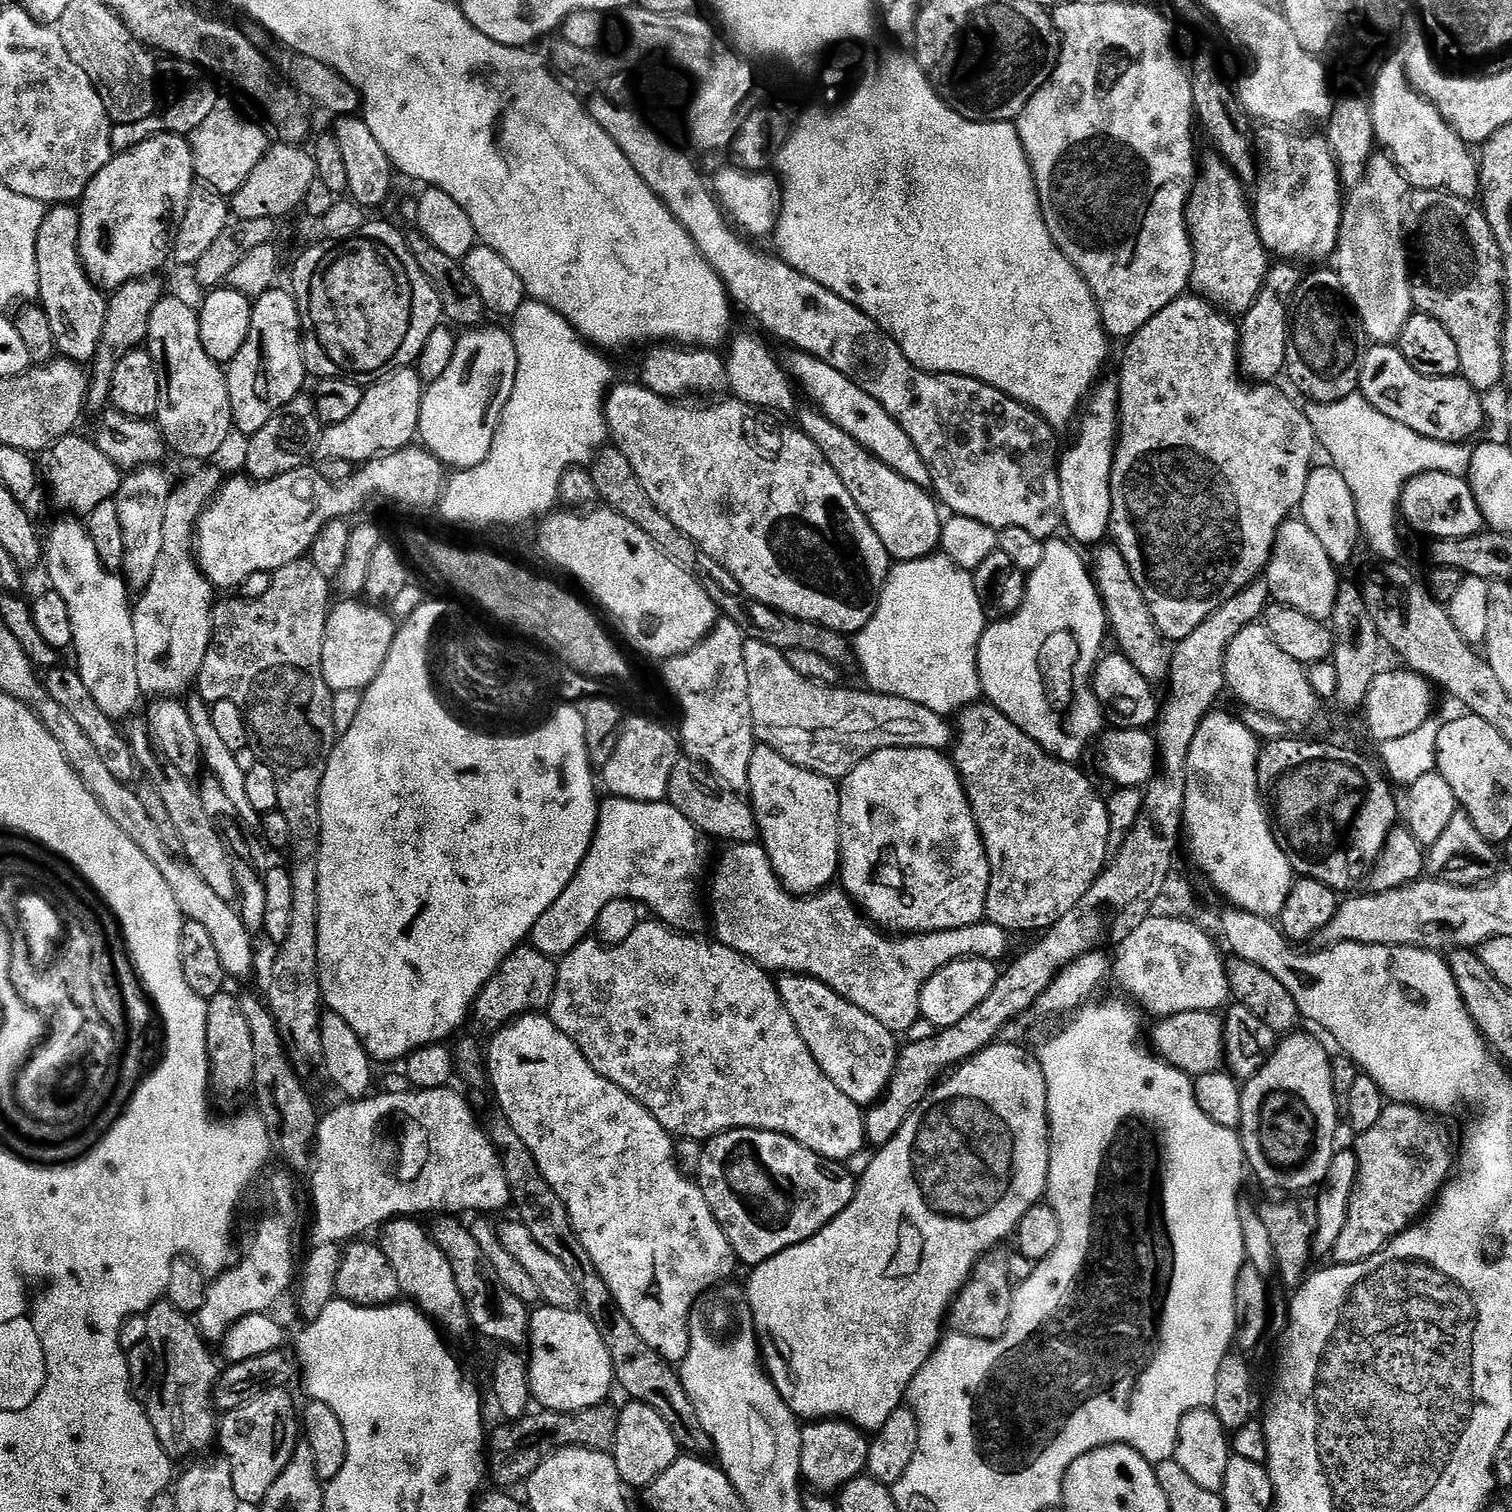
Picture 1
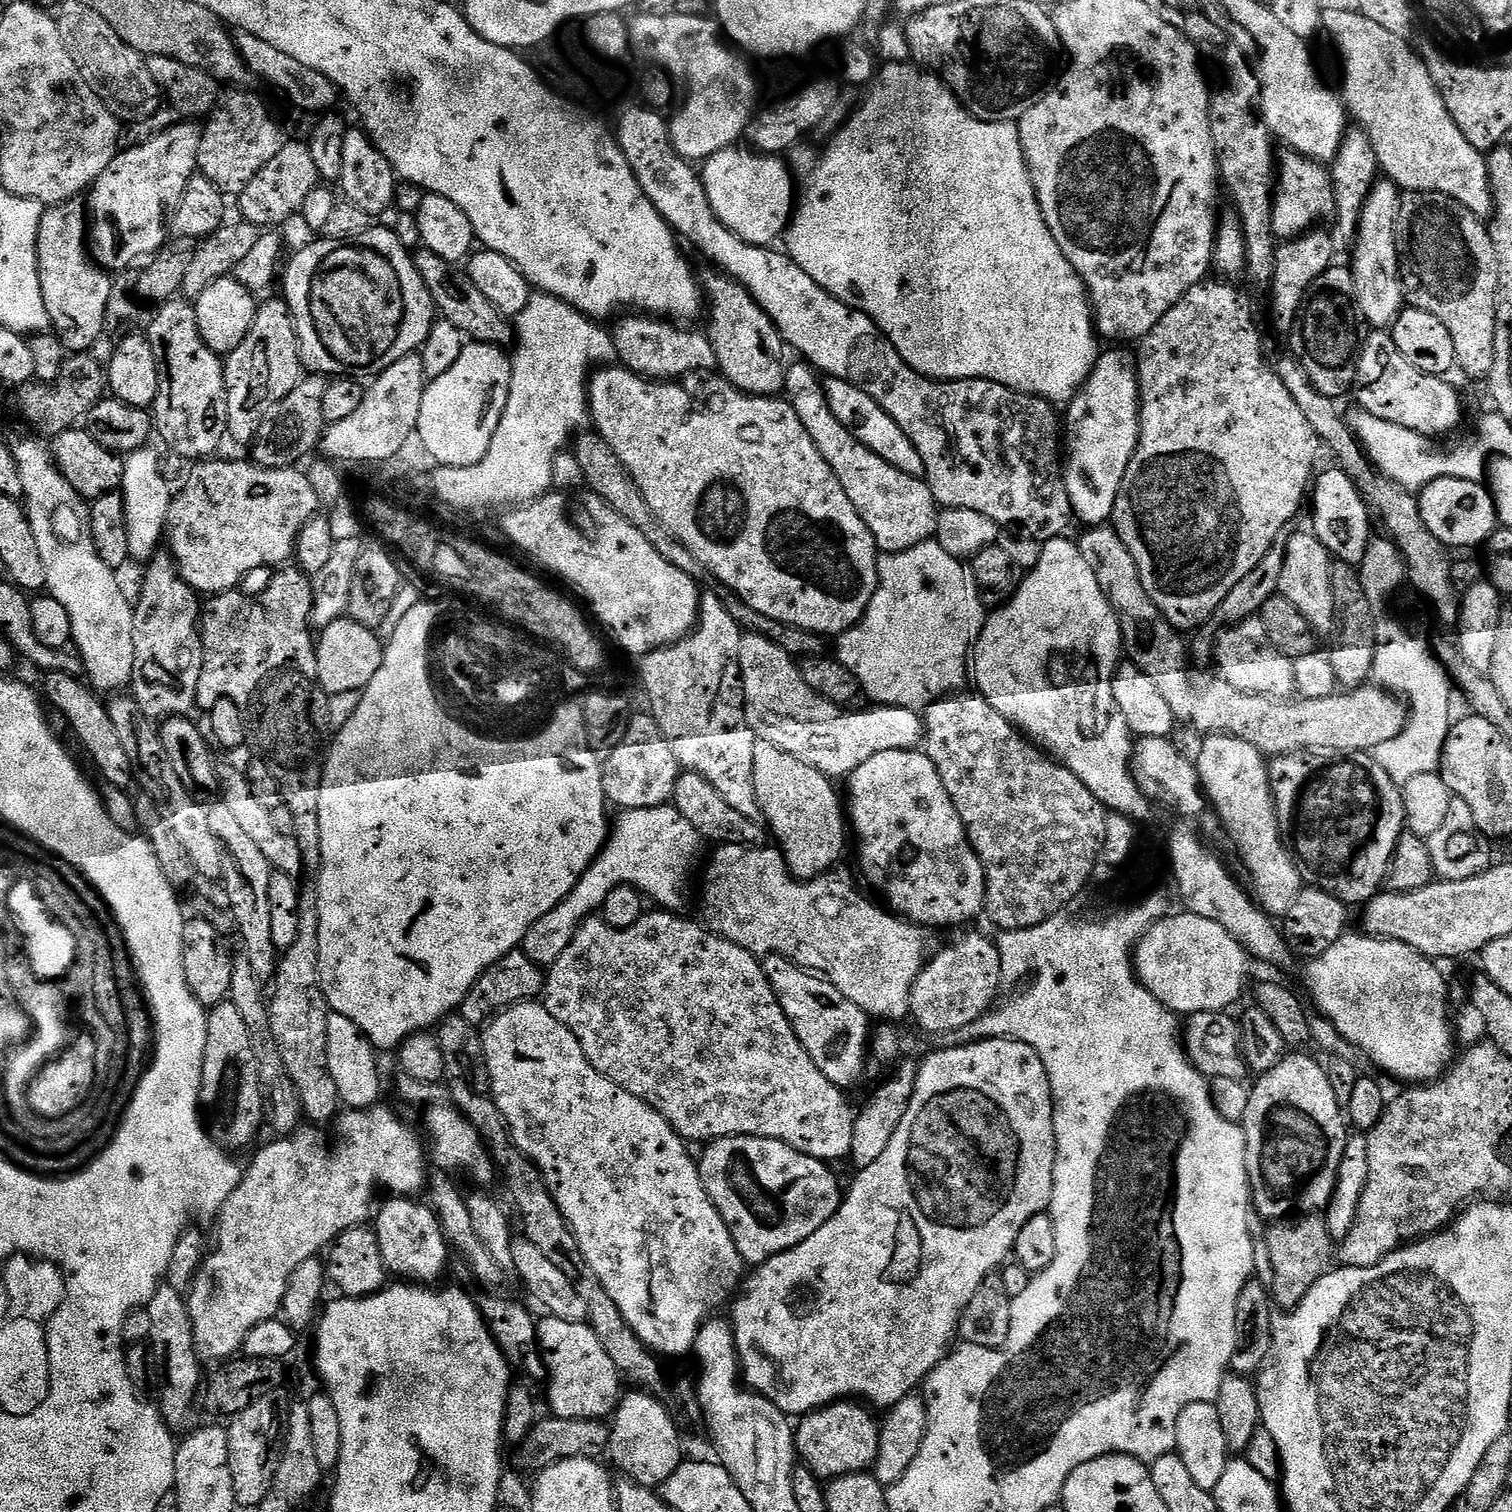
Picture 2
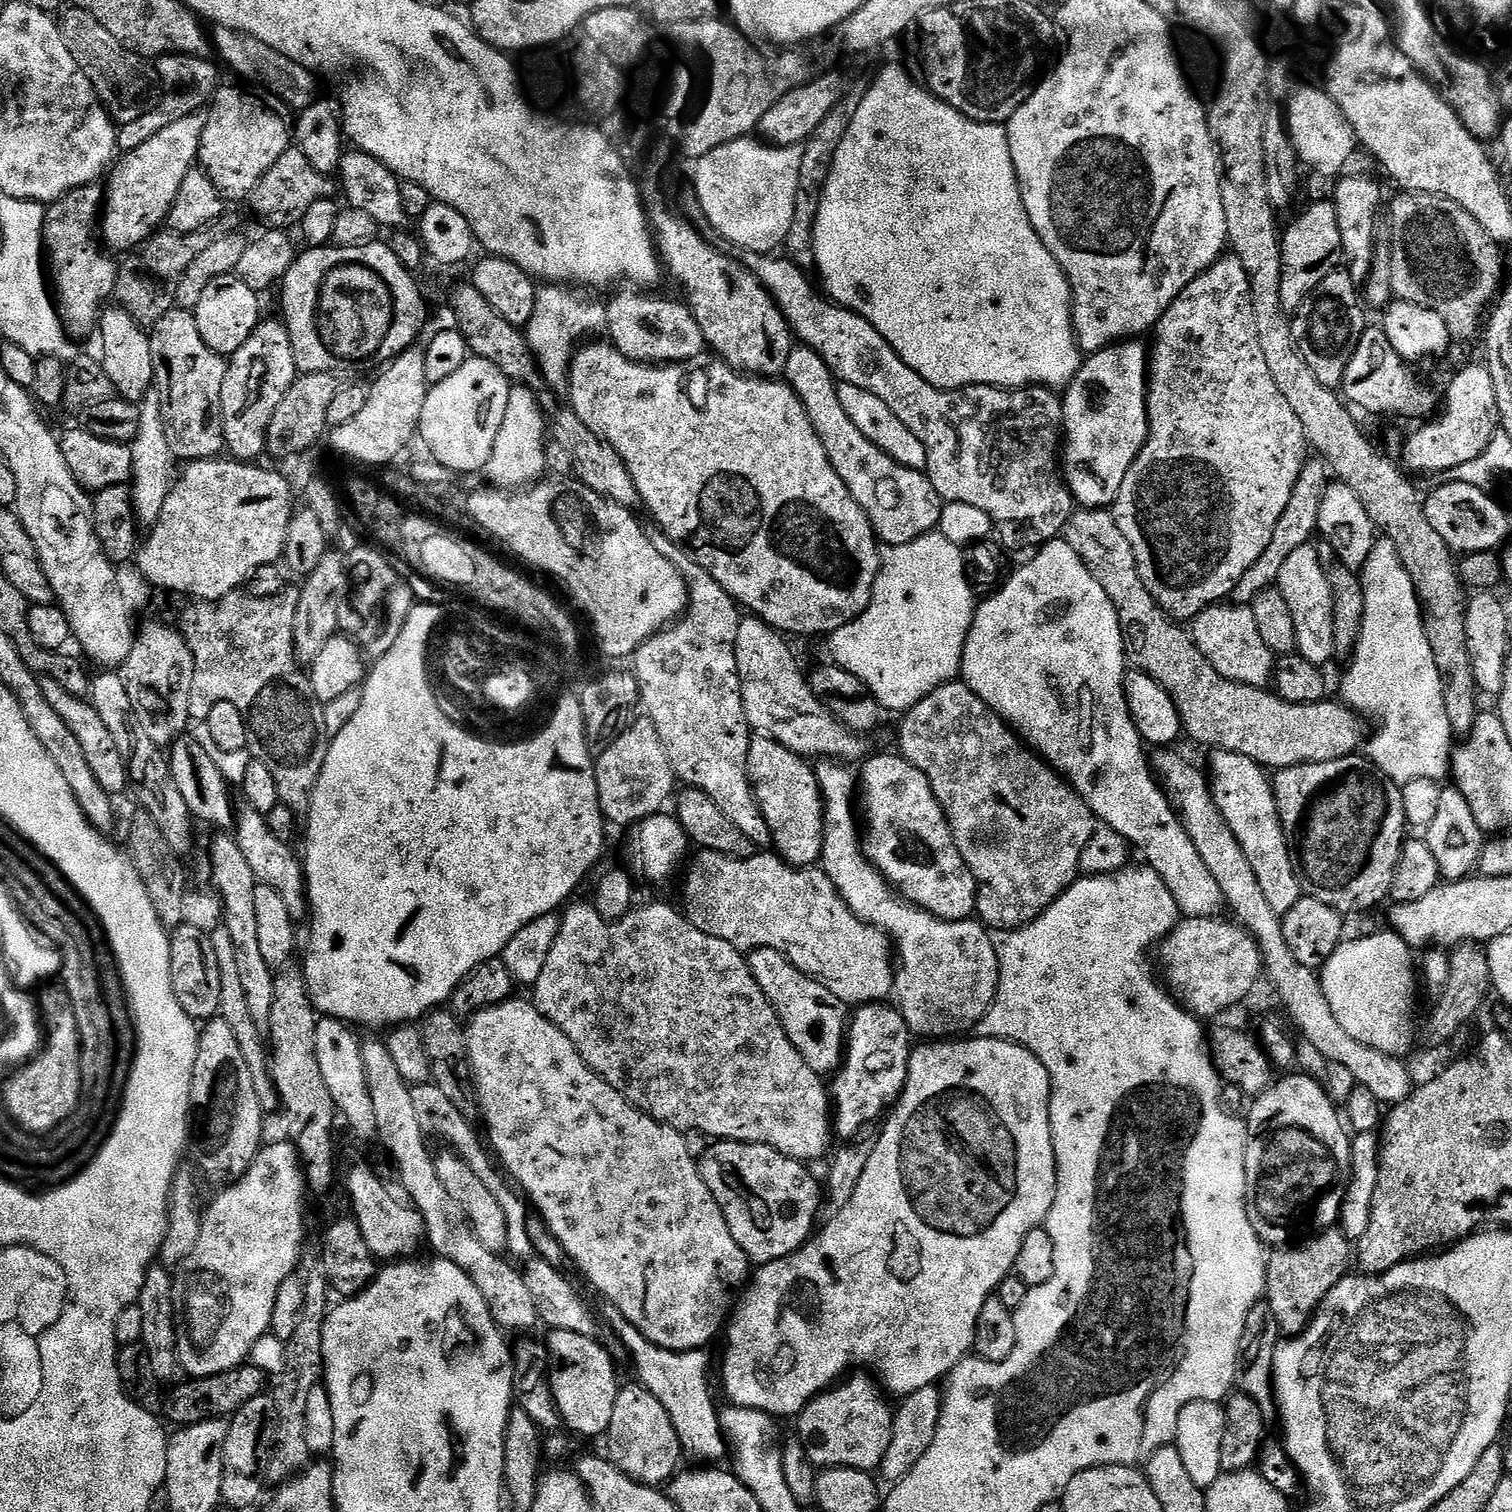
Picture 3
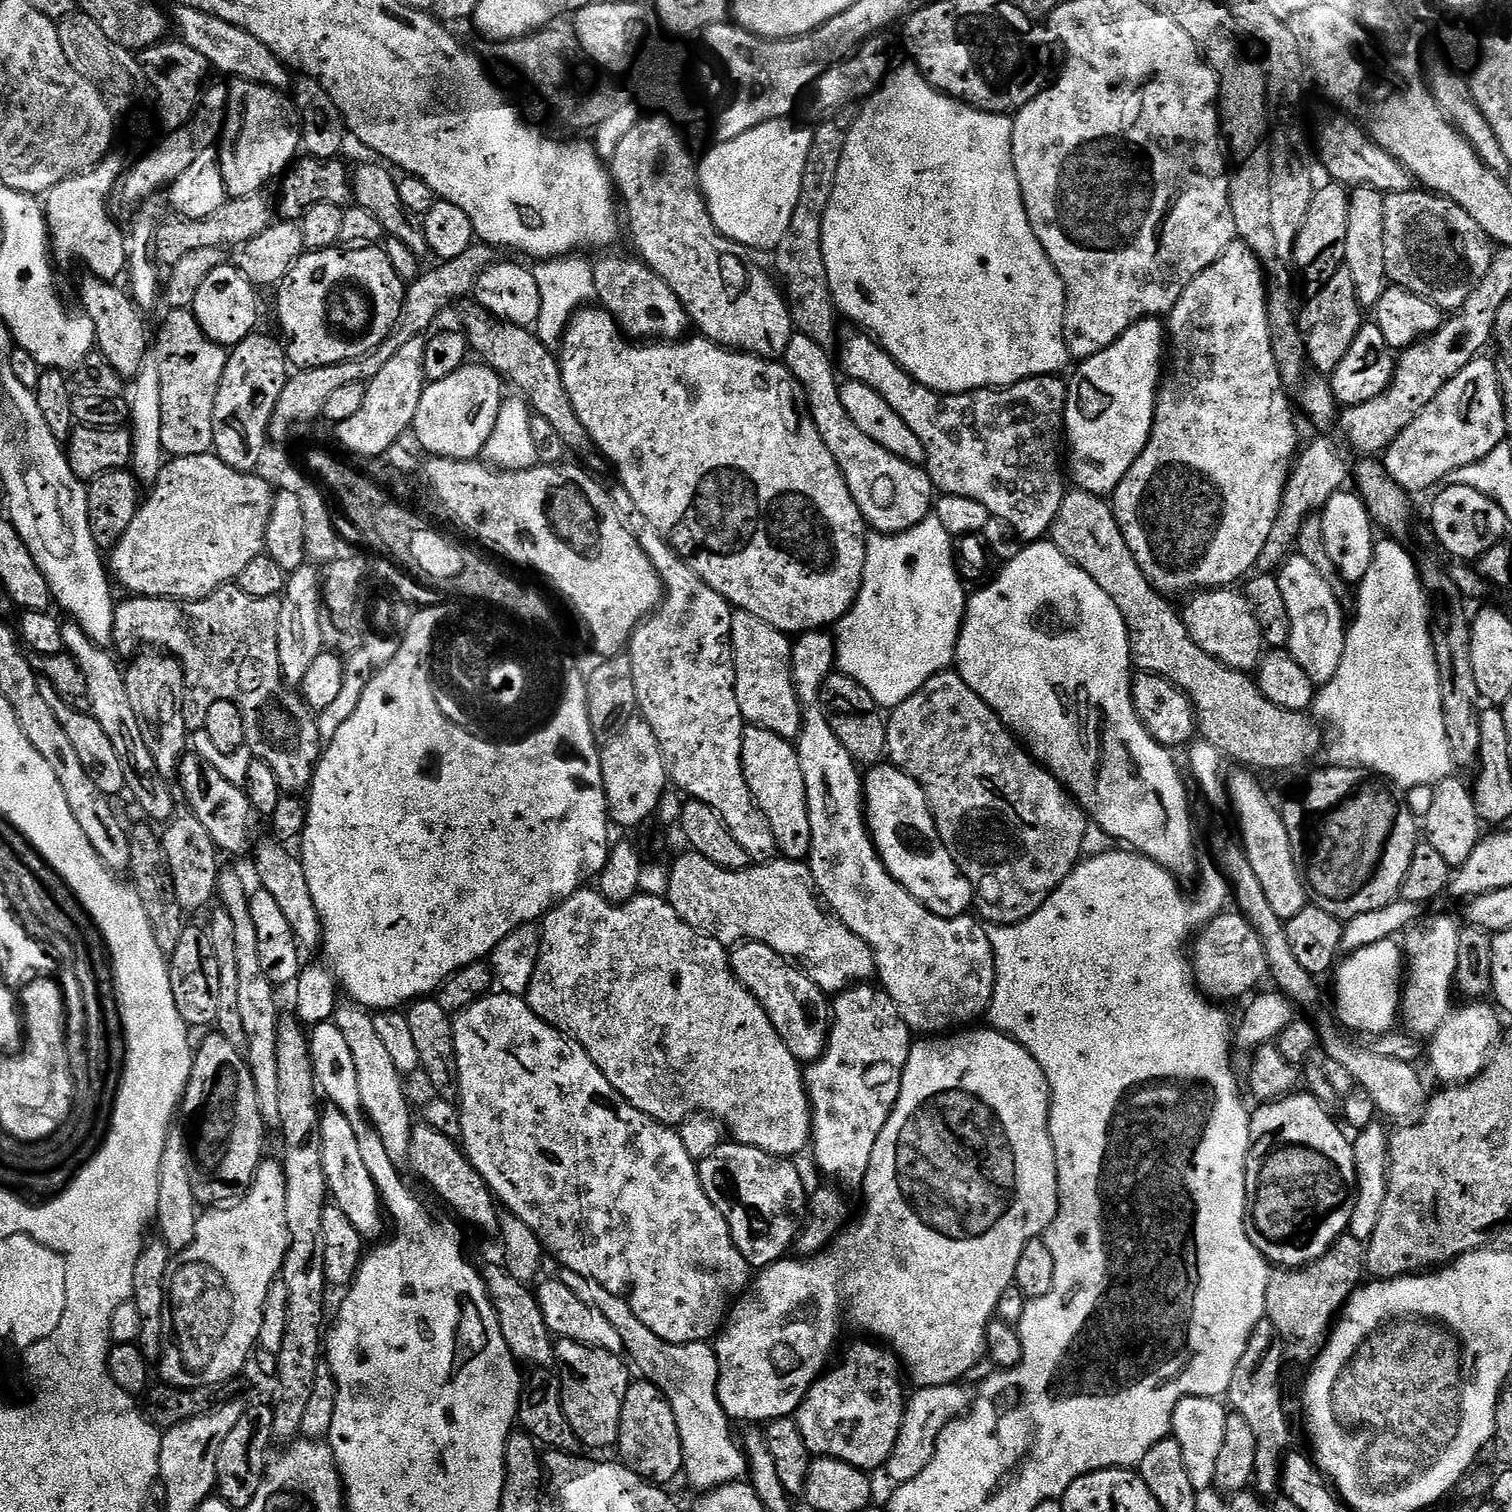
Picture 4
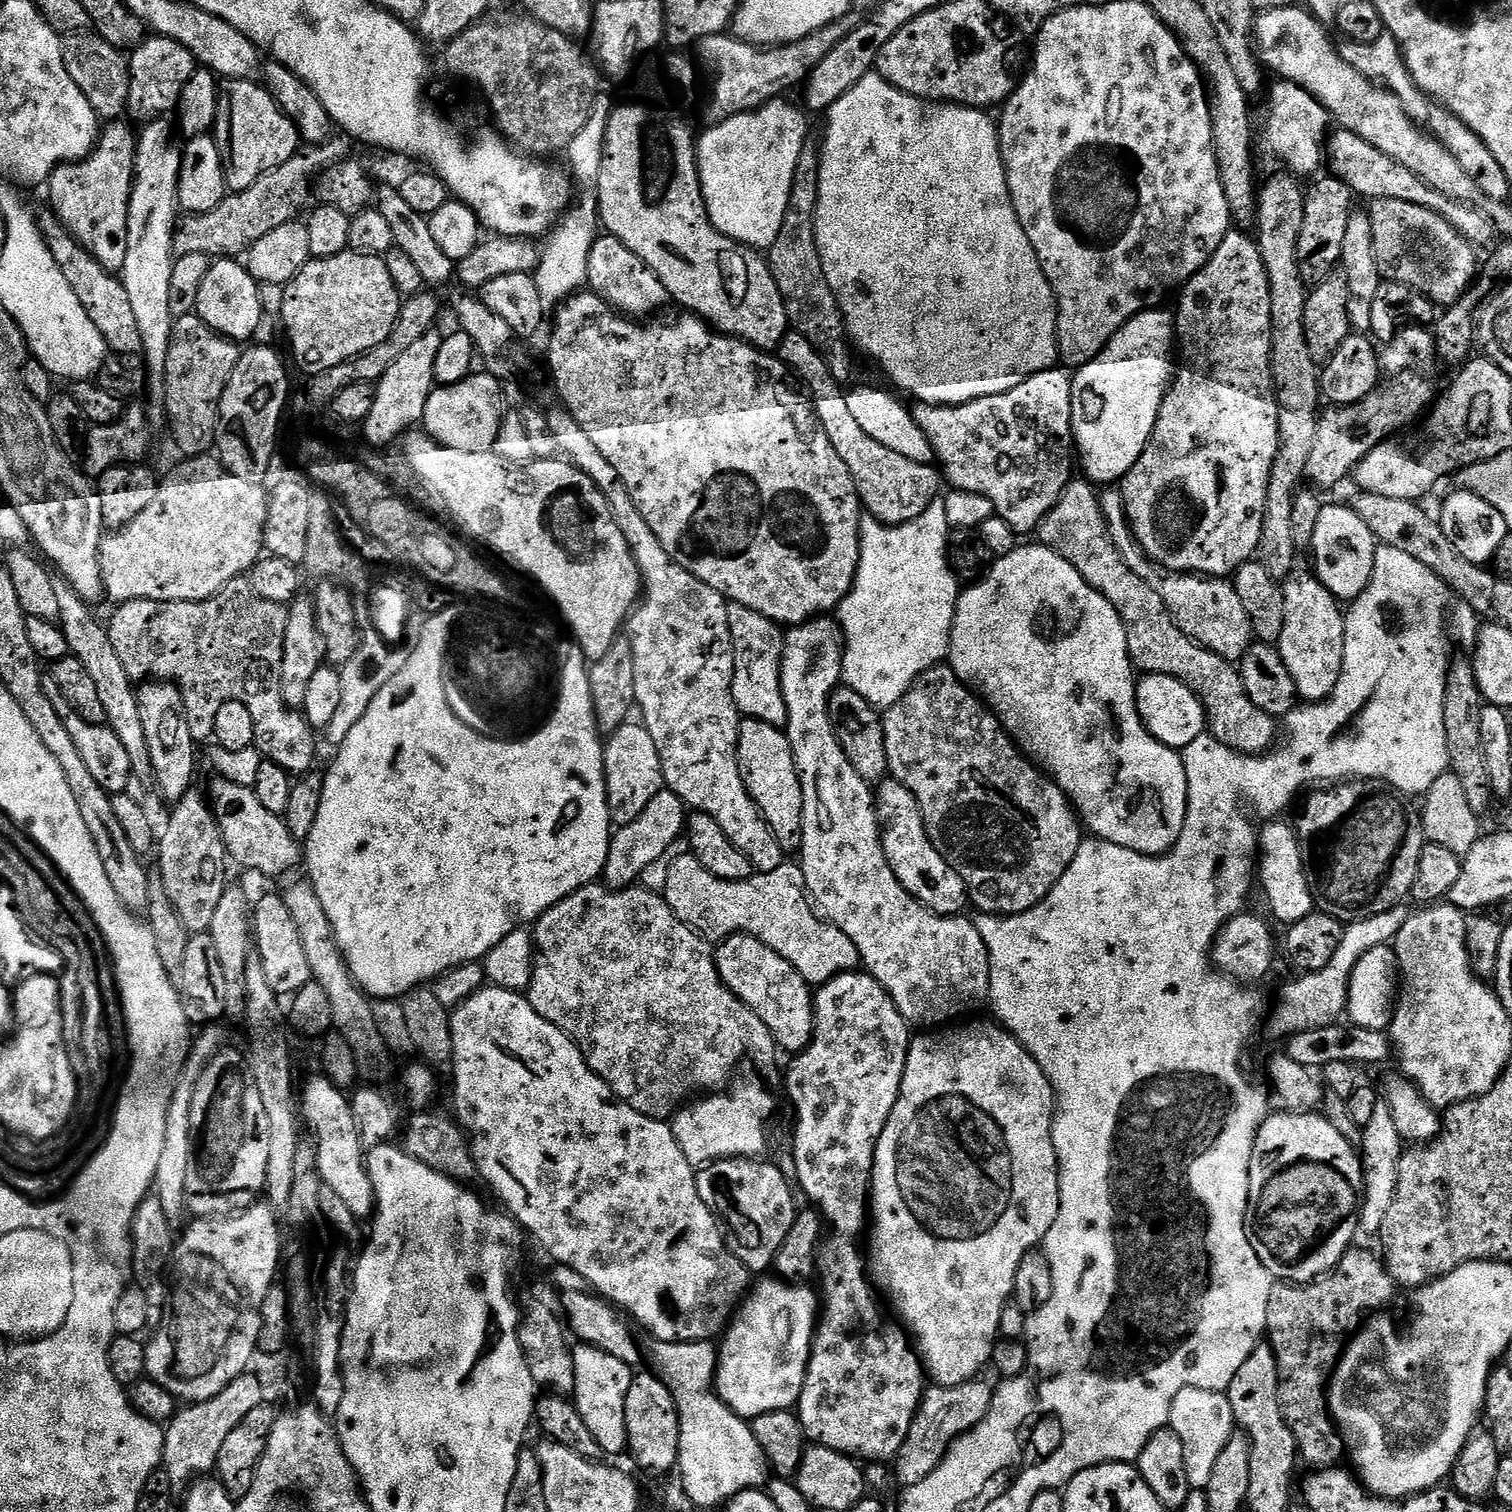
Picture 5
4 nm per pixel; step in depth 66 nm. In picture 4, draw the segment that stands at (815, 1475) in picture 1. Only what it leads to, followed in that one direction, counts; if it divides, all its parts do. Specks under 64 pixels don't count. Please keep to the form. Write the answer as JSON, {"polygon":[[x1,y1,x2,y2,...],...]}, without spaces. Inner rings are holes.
{"polygon":[[868,1343,872,1344,850,1345,844,1352,844,1361,817,1378,794,1419,813,1457,829,1456,872,1474,875,1468,887,1465,894,1442,898,1442,906,1391,900,1385,902,1365,896,1353,883,1343]]}

